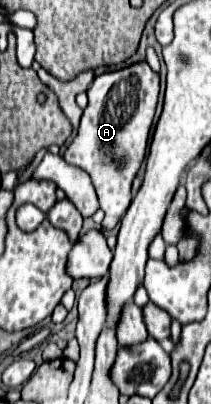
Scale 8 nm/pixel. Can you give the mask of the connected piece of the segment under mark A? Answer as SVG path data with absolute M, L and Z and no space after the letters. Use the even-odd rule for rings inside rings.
M136 62L124 70L104 72L96 76L88 88L88 106L84 108L80 130L66 148L64 160L90 174L100 208L106 212L102 228L114 228L130 206L130 186L146 154L158 90L160 74L154 72L146 62ZM122 158L126 160L126 166L124 170L118 170L118 160Z

